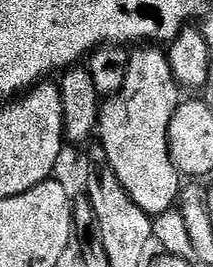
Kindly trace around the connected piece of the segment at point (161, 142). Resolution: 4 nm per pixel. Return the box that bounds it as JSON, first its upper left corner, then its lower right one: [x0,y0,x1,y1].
[97,48,184,219]

